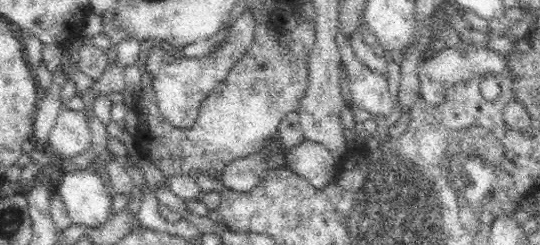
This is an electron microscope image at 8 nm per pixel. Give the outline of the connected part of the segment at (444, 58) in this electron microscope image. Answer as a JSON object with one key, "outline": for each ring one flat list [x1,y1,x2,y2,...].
{"outline":[[456,48,443,50,435,58,419,65,418,78,420,81,420,96,429,105,441,105,444,103,445,94,449,88,456,84,466,84,473,80,483,80,487,75,507,77,511,83,518,82,518,75,510,68,508,61,501,56,499,50,475,49,467,56,461,56]]}

